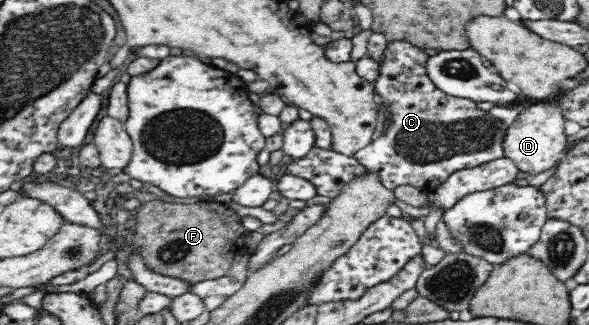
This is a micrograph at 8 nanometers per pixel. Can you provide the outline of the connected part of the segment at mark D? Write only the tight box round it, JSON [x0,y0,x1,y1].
[503,102,567,175]

